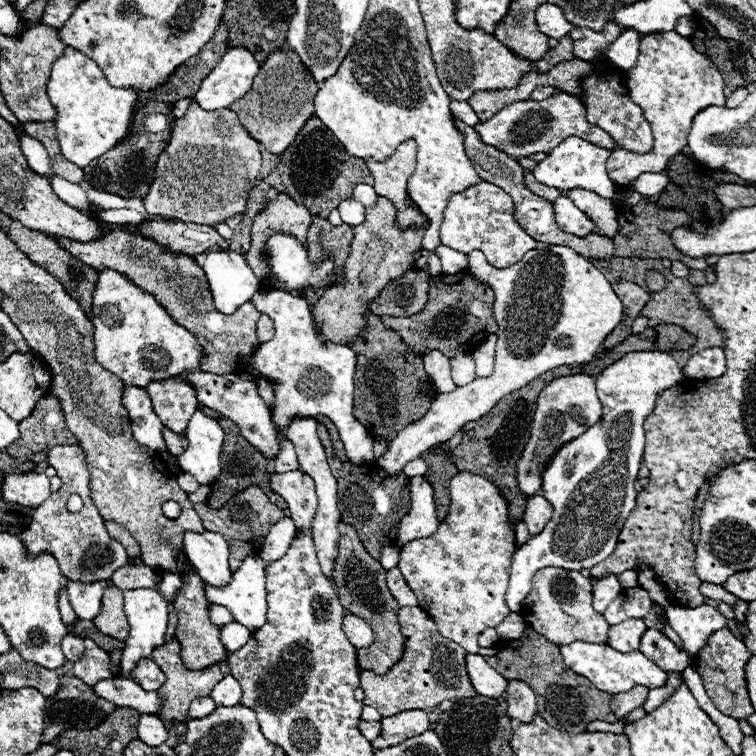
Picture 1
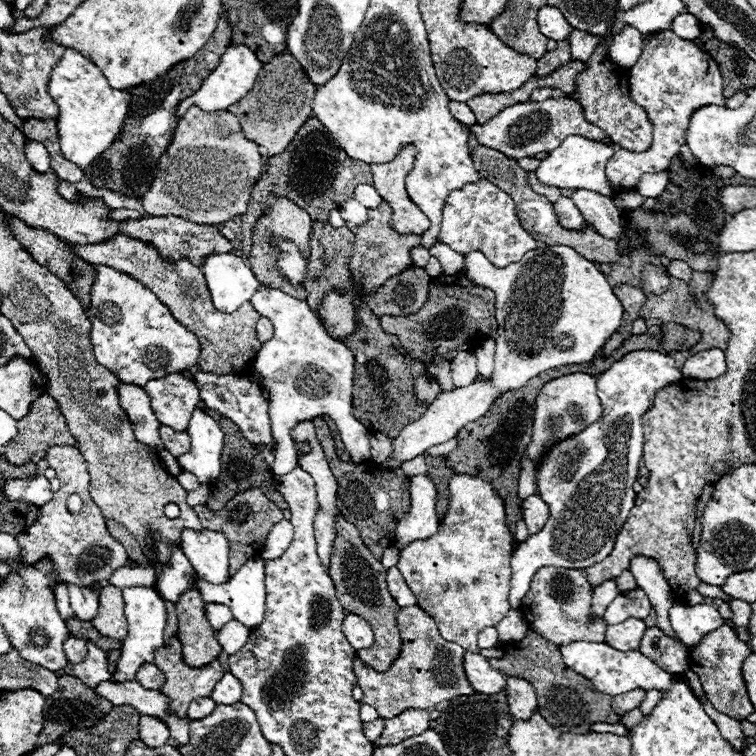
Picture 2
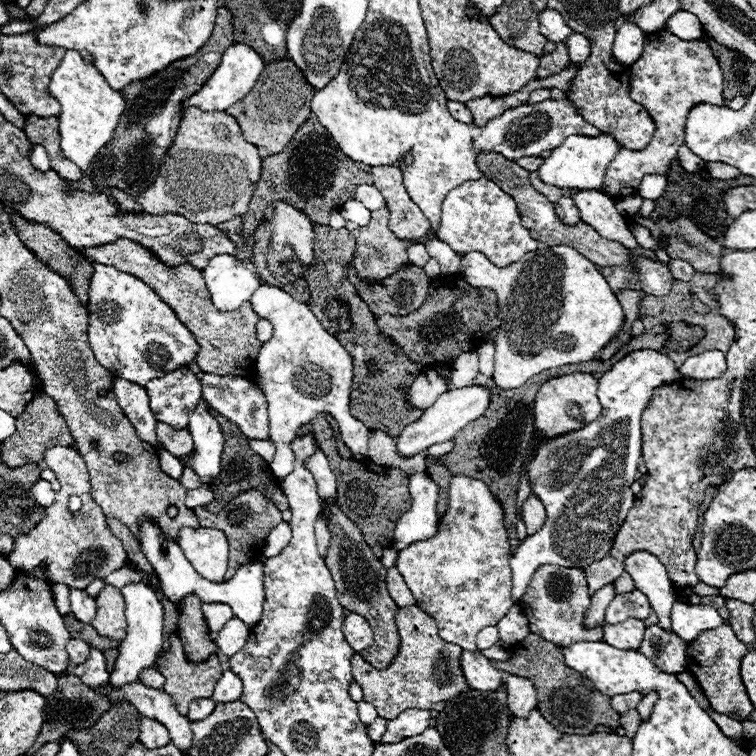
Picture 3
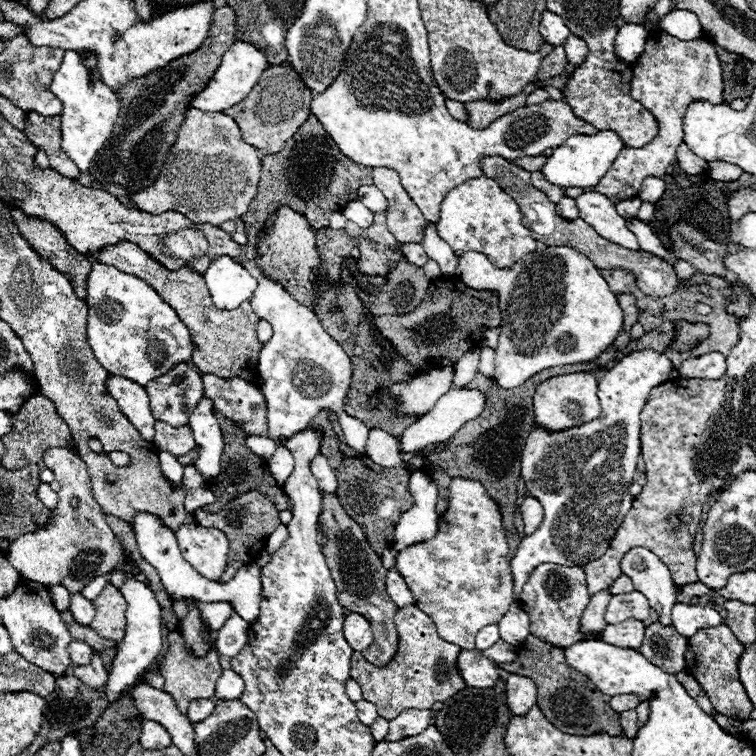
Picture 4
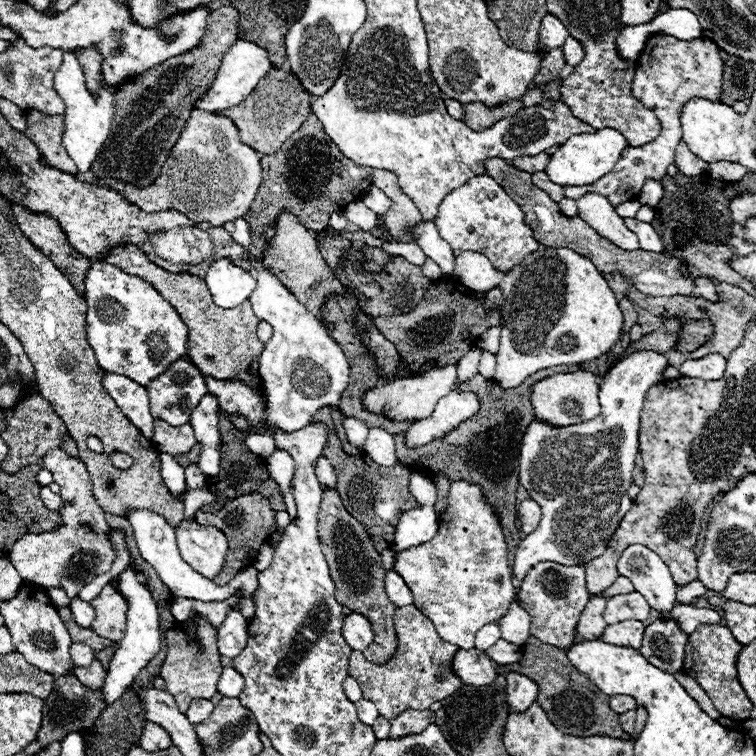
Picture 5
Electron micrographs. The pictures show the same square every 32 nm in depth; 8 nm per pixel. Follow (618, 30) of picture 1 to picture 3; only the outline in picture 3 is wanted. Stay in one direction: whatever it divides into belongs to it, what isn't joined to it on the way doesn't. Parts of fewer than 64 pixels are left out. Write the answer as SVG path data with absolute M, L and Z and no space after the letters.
M572 32L570 38L566 40L566 46L570 50L570 62L578 62L578 64L586 62L586 58L590 56L590 50L592 50L590 40L580 32Z

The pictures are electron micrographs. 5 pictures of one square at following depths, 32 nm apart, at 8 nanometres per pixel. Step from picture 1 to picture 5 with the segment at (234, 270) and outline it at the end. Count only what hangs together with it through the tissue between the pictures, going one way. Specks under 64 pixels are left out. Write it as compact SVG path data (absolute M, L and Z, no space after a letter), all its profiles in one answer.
M218 258L204 276L214 304L220 308L236 308L250 298L256 288L256 278L232 264L230 258Z

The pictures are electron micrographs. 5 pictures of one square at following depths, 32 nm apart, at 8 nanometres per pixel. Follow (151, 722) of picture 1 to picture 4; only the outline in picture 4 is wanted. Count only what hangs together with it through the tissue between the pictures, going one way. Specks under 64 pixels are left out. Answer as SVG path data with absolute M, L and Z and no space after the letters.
M144 718L144 720L142 720L140 744L142 744L146 750L160 750L160 748L170 746L172 740L170 740L170 734L166 732L166 728L164 728L162 724Z

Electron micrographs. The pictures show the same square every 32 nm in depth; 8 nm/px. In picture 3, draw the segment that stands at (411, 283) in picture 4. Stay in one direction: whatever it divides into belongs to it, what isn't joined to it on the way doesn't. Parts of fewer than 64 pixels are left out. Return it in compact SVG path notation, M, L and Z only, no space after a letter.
M404 266L398 274L392 274L384 284L376 284L372 292L364 292L360 298L368 304L372 314L406 316L418 310L428 294L430 278L418 266Z

